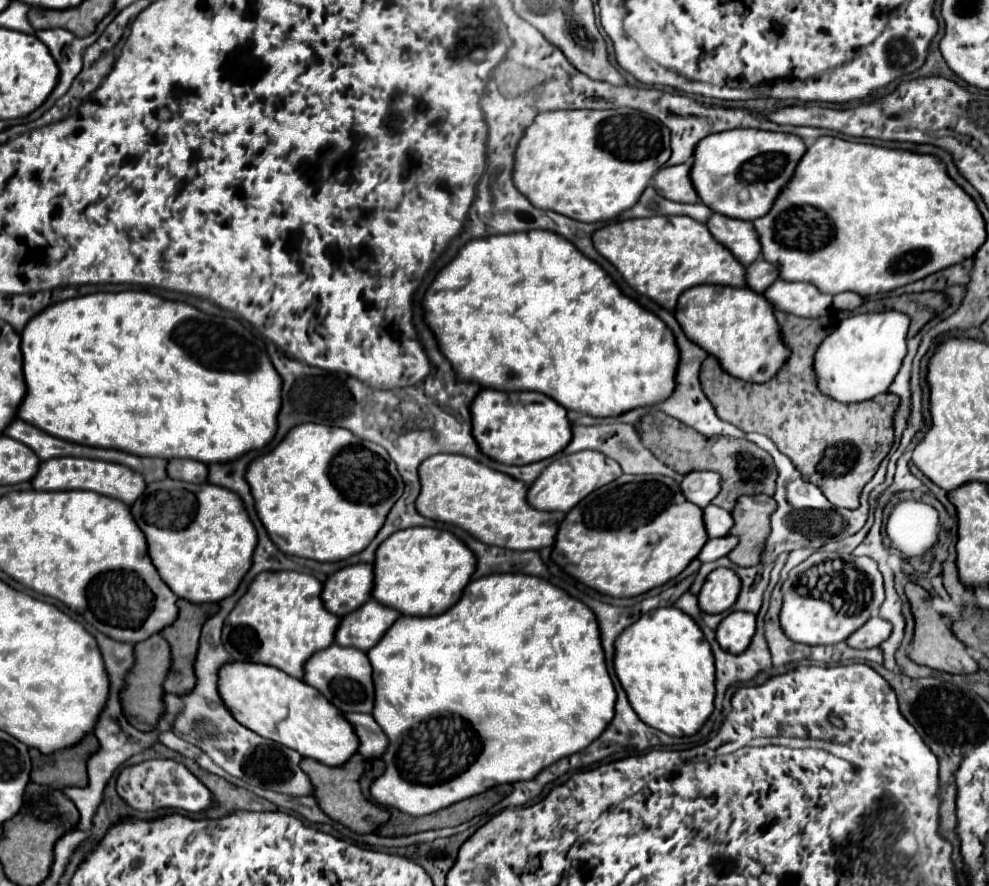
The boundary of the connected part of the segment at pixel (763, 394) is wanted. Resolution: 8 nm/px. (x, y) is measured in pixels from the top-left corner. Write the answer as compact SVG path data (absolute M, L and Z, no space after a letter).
M778 311L776 317L782 321L784 339L792 355L774 379L762 385L738 381L722 369L718 359L710 357L702 365L702 389L720 419L746 433L762 433L772 439L804 479L814 483L832 505L854 509L858 507L862 487L874 477L878 465L894 445L894 407L900 405L900 399L884 393L870 401L846 405L822 395L812 371L814 351L834 331L834 325L838 325L836 317L806 319L786 311Z

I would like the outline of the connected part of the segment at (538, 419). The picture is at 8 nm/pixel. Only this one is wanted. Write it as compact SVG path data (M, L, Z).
M482 389L472 407L472 435L480 443L482 451L494 461L508 465L528 465L548 459L570 445L572 425L568 411L554 399L534 391L496 391Z

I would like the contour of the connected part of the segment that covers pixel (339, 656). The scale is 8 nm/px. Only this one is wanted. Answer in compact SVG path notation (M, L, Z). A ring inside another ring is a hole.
M332 645L324 651L318 651L318 655L310 657L304 669L306 669L304 683L316 687L342 713L372 713L374 709L372 665L364 651L354 651L354 647Z

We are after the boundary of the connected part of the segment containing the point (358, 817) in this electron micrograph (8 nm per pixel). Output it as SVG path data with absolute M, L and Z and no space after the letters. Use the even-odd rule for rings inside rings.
M356 753L356 755L354 755L344 767L340 767L340 769L338 769L338 767L326 767L324 763L318 763L318 761L314 761L314 759L304 759L304 761L302 761L302 769L310 775L310 781L312 781L314 787L316 787L316 795L314 795L314 797L318 799L322 811L324 811L330 819L334 819L334 821L342 823L344 827L352 829L354 833L364 833L364 835L378 833L378 829L390 819L388 809L378 807L378 805L374 805L372 801L364 799L362 791L360 791L358 779L360 779L360 775L362 775L362 755Z

